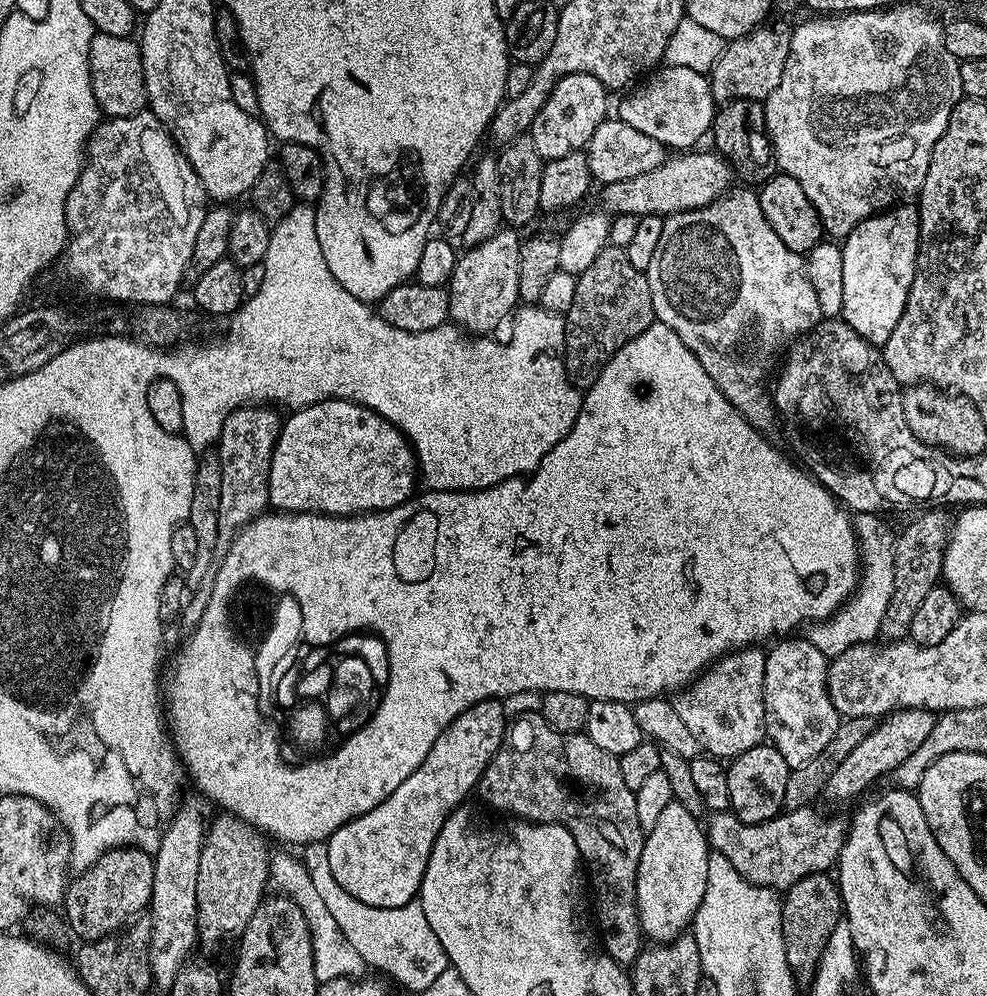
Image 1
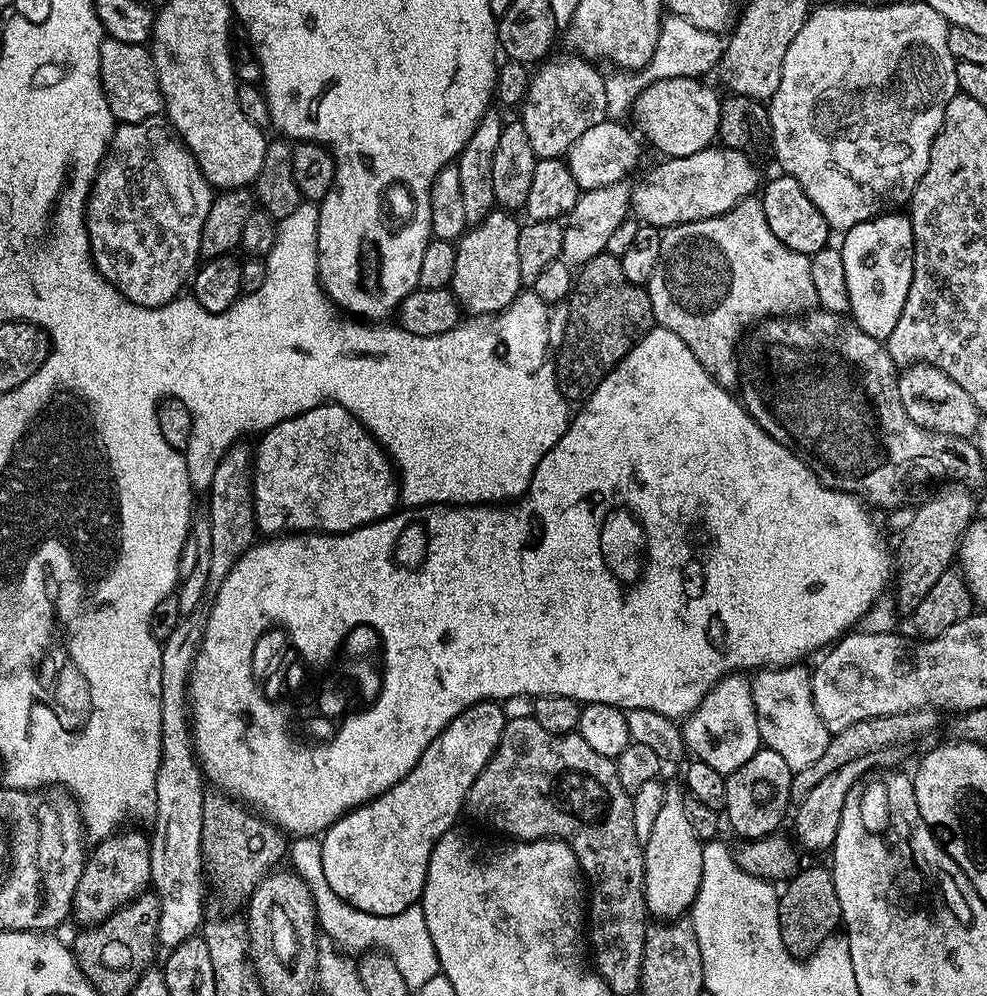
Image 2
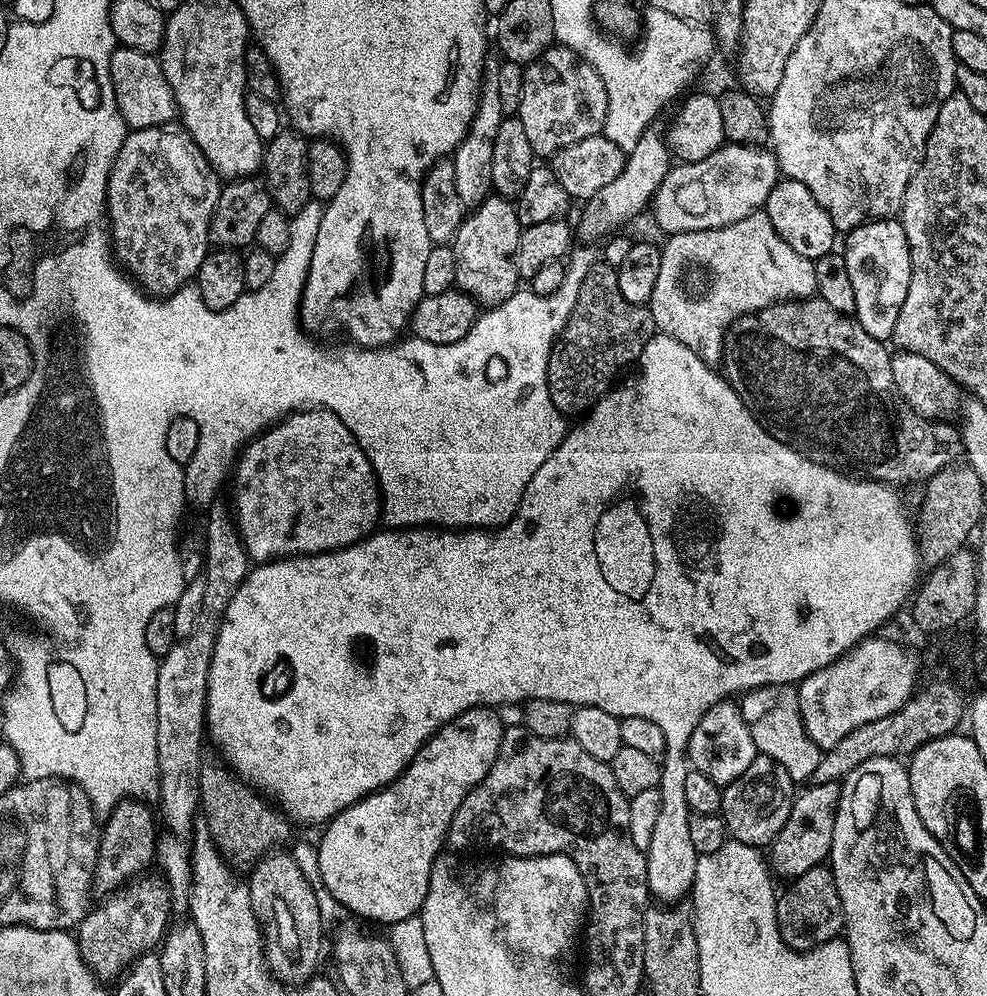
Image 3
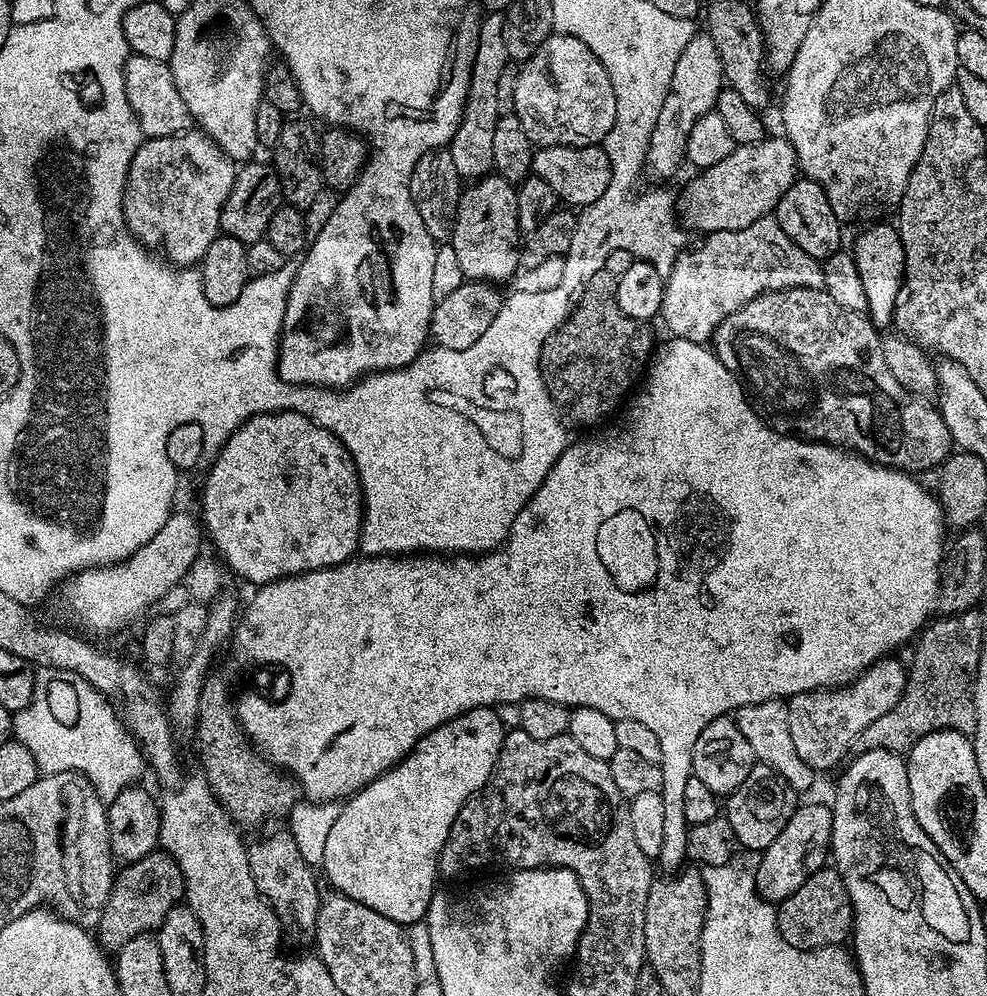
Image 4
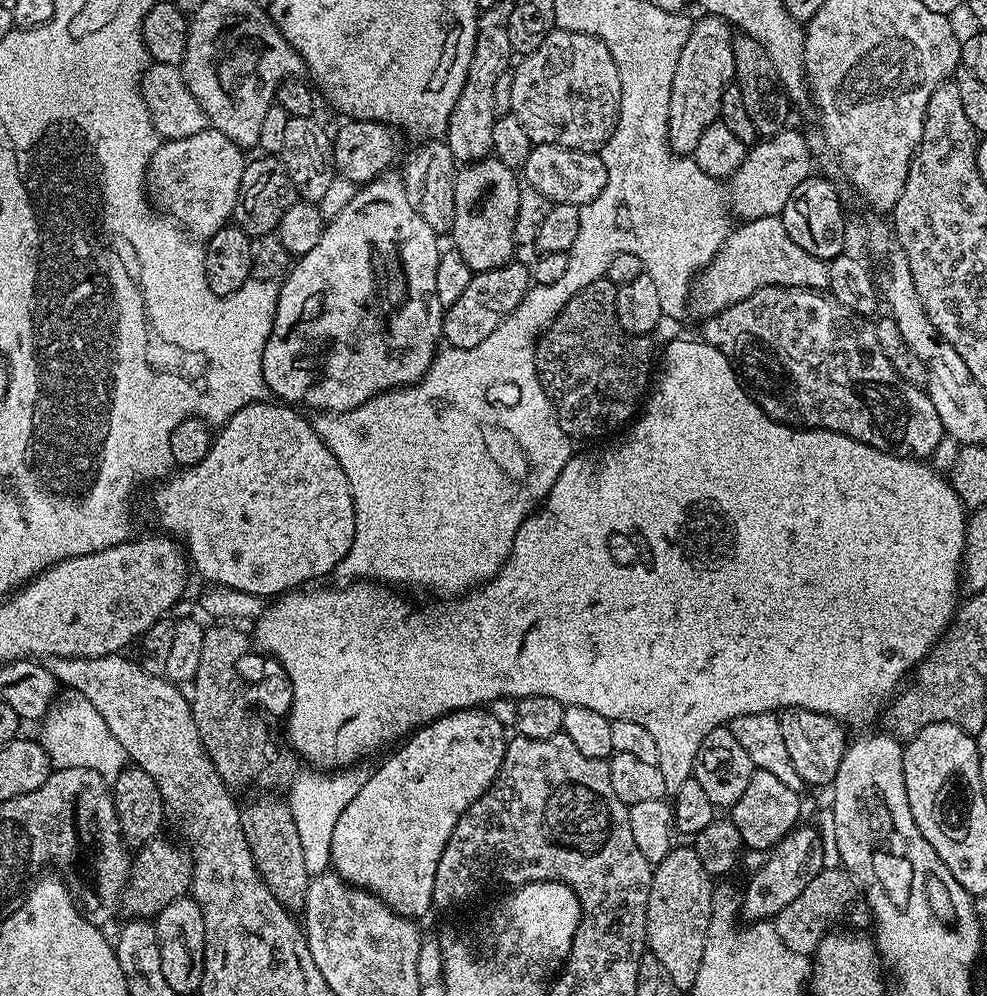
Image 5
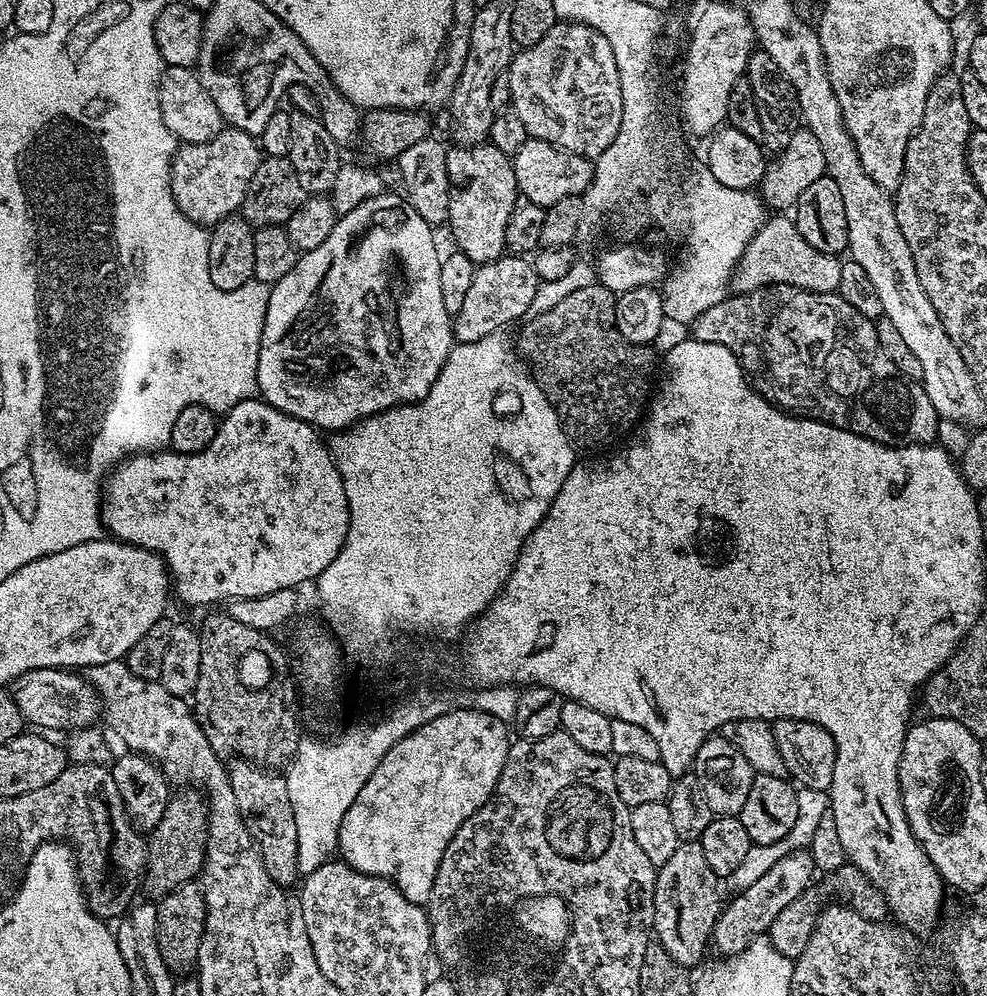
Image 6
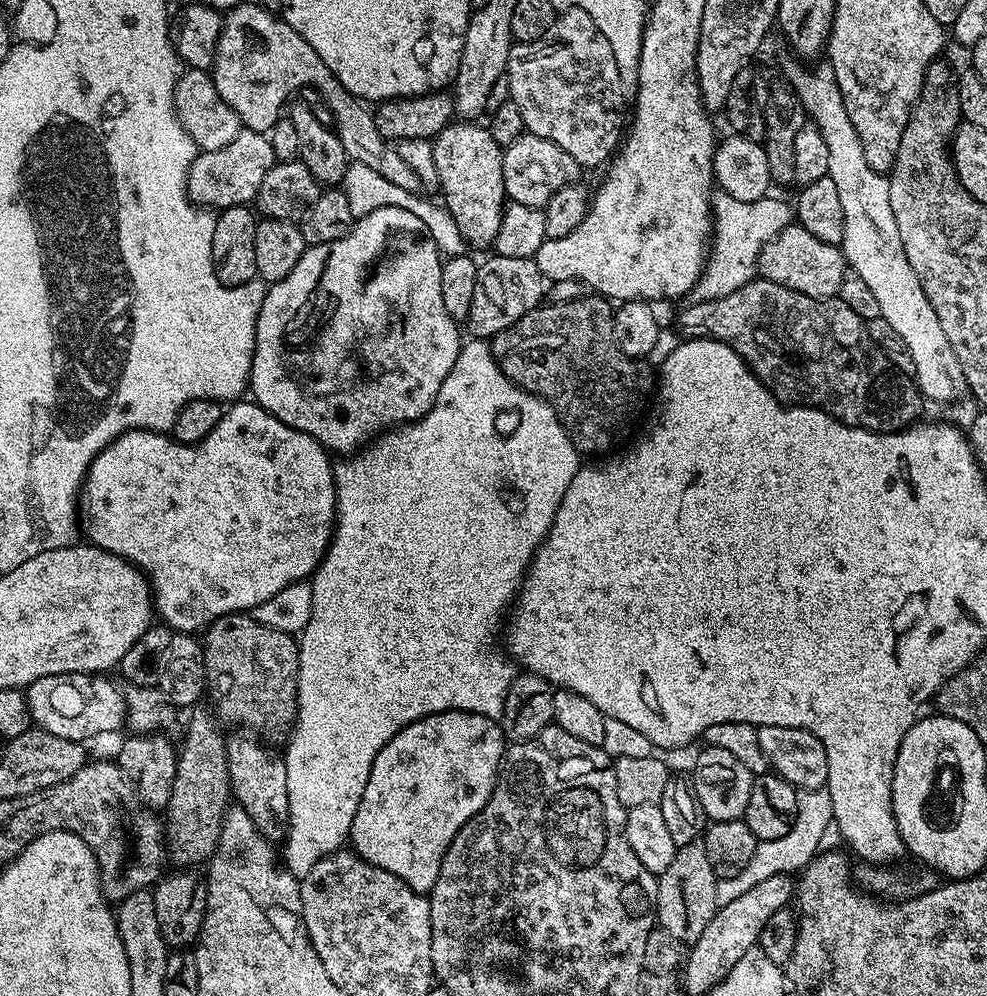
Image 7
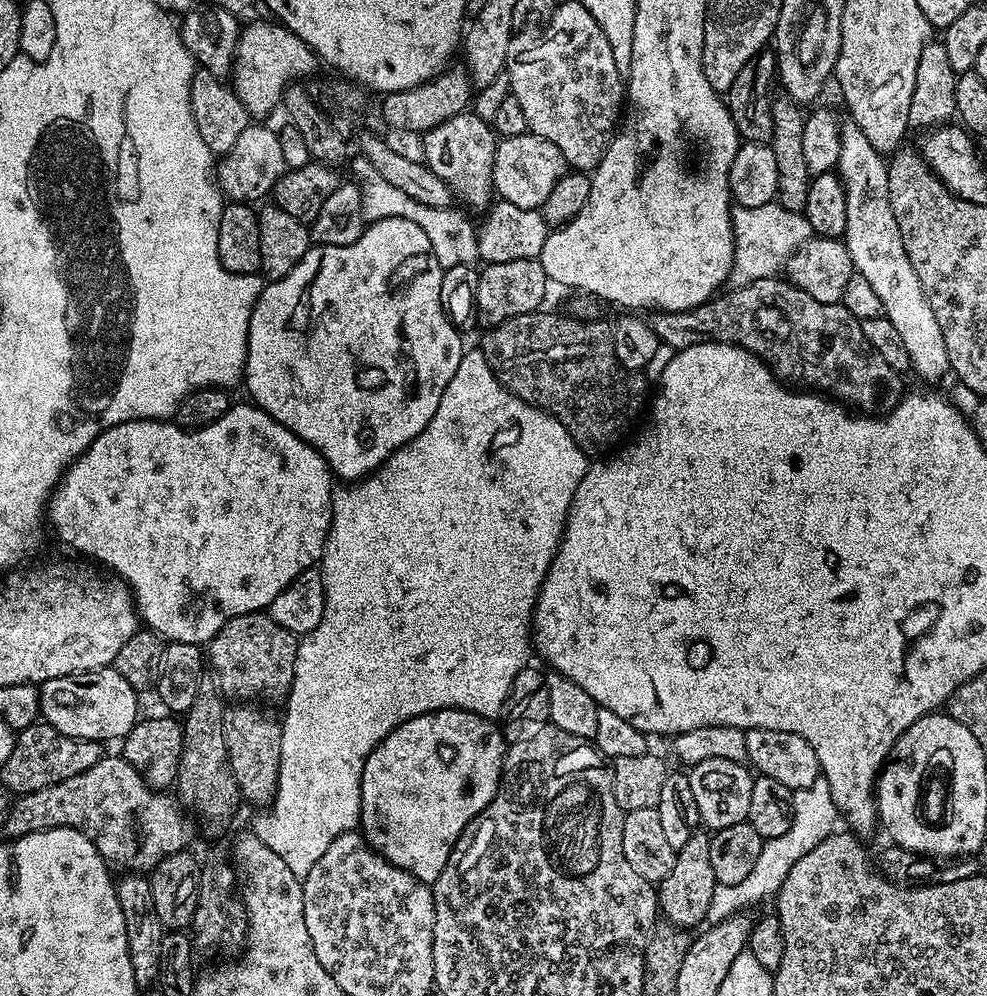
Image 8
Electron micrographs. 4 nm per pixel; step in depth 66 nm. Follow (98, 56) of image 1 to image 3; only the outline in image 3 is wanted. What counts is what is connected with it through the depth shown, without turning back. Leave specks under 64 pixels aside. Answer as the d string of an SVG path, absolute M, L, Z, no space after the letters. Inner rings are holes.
M113 47L108 69L116 105L129 129L168 126L173 123L171 120L177 119L176 99L162 74L159 59L153 53Z

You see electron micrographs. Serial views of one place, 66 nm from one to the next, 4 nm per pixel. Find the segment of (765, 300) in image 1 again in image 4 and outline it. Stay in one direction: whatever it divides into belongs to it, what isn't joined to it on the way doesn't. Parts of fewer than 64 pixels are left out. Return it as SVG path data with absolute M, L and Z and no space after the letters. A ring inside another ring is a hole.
M769 214L750 222L742 230L709 232L697 248L680 253L664 281L664 297L660 316L671 335L707 345L716 335L716 327L746 302L763 292L783 292L786 288L818 288L824 286L824 269L806 250L798 250Z

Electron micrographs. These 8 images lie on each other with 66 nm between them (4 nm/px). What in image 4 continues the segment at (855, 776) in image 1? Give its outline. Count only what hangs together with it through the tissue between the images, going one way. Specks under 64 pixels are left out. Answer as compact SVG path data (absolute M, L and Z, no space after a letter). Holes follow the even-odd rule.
M804 804L797 807L796 813L782 826L782 834L770 842L755 865L756 888L758 895L769 902L779 902L790 898L810 874L825 867L830 860L832 847L832 809L825 804Z

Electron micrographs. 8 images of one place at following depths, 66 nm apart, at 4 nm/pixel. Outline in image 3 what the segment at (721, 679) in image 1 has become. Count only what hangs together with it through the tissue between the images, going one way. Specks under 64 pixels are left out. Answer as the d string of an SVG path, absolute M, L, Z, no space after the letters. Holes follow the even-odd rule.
M731 699L718 702L710 710L706 710L702 722L694 726L694 734L688 743L691 767L721 786L737 780L742 770L746 770L746 766L754 762L757 754L754 738L750 738L750 726L746 726L746 718L742 718L739 703Z

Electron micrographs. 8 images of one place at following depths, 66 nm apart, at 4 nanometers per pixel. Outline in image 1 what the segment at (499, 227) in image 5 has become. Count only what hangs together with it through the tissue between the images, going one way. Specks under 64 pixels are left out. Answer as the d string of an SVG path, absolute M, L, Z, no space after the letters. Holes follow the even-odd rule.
M502 226L486 242L471 245L468 252L459 253L456 265L452 271L452 279L446 285L448 294L448 315L451 323L468 334L492 334L500 323L507 321L517 307L518 294L518 258L522 243L521 233L511 226Z

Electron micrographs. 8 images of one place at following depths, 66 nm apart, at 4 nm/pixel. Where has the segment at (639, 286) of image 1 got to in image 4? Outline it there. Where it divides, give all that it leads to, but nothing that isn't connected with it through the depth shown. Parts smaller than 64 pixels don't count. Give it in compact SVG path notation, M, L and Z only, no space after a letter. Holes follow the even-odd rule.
M603 271L590 278L576 307L572 309L563 326L542 346L540 355L540 377L544 379L548 397L554 402L556 413L564 425L572 430L592 428L595 424L602 423L620 403L625 403L624 395L637 387L638 381L649 367L650 357L654 352L652 332L648 328L651 327L645 321L622 314L622 309L618 307L616 277Z

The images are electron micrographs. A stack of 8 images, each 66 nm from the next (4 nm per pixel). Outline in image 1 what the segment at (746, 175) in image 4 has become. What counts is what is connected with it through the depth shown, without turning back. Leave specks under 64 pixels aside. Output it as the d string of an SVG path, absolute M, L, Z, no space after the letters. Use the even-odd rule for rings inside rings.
M688 150L676 154L673 158L665 158L662 166L654 166L654 170L646 170L646 174L638 174L638 178L626 178L622 182L603 185L604 204L608 210L637 217L663 216L673 212L689 212L707 204L713 204L733 187L734 173L727 160L715 151L700 152Z

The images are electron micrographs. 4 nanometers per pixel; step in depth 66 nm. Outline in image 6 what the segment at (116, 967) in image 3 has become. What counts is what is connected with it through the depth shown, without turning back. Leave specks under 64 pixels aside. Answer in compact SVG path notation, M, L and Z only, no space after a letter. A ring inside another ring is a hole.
M180 790L171 797L166 806L166 814L162 814L162 822L151 829L148 841L148 867L145 871L143 883L153 892L156 898L165 896L178 886L189 883L193 878L199 877L204 871L204 855L208 845L208 801L199 791Z

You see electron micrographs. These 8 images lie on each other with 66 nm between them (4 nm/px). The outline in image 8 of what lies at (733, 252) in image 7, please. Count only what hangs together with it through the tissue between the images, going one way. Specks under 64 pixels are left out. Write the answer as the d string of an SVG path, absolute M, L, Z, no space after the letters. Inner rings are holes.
M778 202L749 208L733 207L732 229L736 249L730 280L736 286L776 276L779 268L781 271L787 265L797 248L802 248L814 236L810 222L803 214L797 214L791 208L783 208Z

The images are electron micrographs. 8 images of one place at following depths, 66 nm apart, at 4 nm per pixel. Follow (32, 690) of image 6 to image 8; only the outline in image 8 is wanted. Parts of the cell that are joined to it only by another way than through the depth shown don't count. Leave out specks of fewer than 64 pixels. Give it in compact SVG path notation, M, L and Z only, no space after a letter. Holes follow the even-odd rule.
M111 666L95 668L89 672L75 672L62 678L50 678L39 685L39 690L40 714L43 723L54 726L54 730L58 730L70 738L120 742L138 722L138 717L141 715L141 713L139 714L140 704L136 701L137 689L132 688L130 682L126 682L126 678L122 678L122 674L118 674L118 670Z

